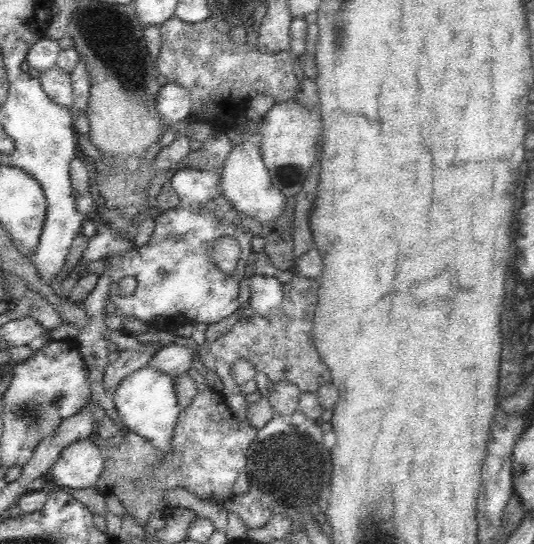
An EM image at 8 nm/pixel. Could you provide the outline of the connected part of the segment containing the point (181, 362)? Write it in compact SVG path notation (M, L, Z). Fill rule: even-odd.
M184 342L166 345L152 355L148 367L153 368L173 378L188 374L193 366L193 350L186 347Z

